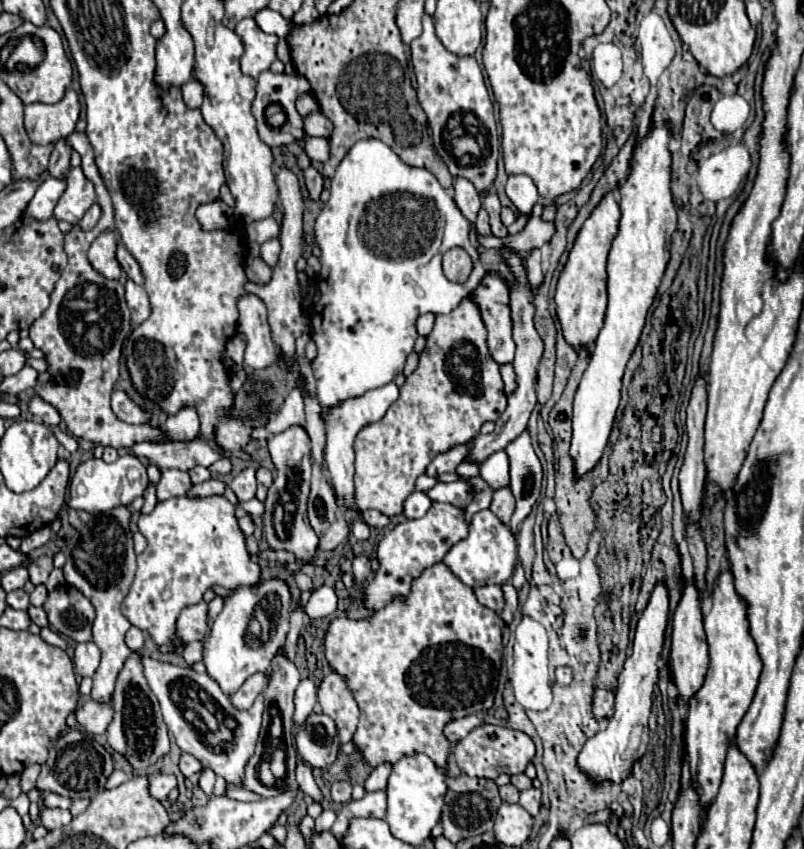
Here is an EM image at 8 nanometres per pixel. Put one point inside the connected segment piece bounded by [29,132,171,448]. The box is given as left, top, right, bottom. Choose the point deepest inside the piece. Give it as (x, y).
(82, 333)

